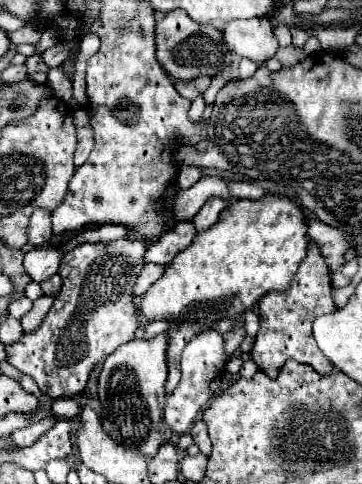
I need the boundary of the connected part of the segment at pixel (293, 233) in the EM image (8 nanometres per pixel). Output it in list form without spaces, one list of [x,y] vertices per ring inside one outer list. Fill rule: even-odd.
[[[265,193],[263,199],[231,199],[227,209],[221,213],[221,221],[217,221],[211,229],[197,233],[193,245],[187,251],[181,251],[173,263],[165,267],[165,273],[159,281],[155,281],[141,299],[141,313],[149,319],[169,319],[173,325],[167,331],[169,349],[167,349],[167,365],[169,377],[165,385],[165,393],[171,395],[179,383],[179,359],[187,341],[199,329],[213,329],[221,319],[239,319],[247,309],[253,309],[255,303],[269,291],[285,291],[289,281],[297,273],[299,263],[303,261],[309,245],[307,235],[307,213],[299,203],[295,203],[285,193]]]

